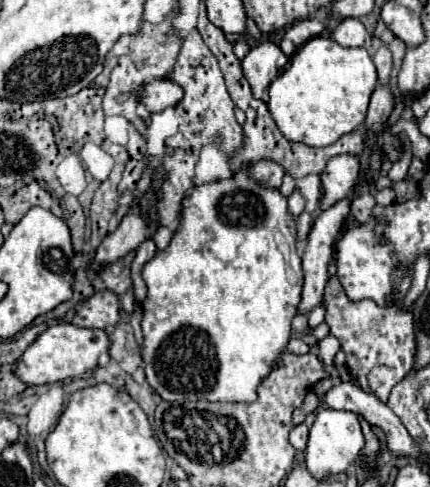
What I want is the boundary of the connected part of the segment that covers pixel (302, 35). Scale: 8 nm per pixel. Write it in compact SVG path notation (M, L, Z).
M307 18L307 20L299 20L295 22L293 26L289 26L279 42L281 50L291 56L301 44L305 44L309 38L315 38L319 34L323 34L325 26L319 22L319 20L313 20L313 18Z

